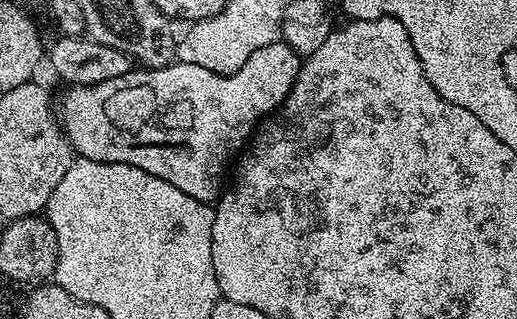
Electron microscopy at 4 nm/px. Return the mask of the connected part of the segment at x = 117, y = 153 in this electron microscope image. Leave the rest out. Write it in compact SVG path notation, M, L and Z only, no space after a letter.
M278 40L266 47L258 47L258 51L254 51L254 55L250 55L250 59L246 59L246 63L242 63L242 67L238 67L238 71L233 73L206 71L206 67L198 67L194 63L182 63L181 61L176 61L171 65L163 65L160 69L136 67L126 75L118 75L118 79L106 79L102 83L94 83L93 85L73 85L65 88L63 90L65 92L64 98L61 101L59 98L58 101L58 124L64 130L64 137L72 146L73 154L79 155L83 160L133 165L150 175L158 175L158 179L166 179L166 183L174 183L174 187L178 187L178 191L186 191L186 195L194 195L194 199L212 203L219 198L222 186L225 184L223 173L224 168L228 165L228 160L230 160L230 165L233 158L245 148L257 123L279 108L286 95L292 90L293 83L296 82L301 60L302 57L295 53L284 40Z

